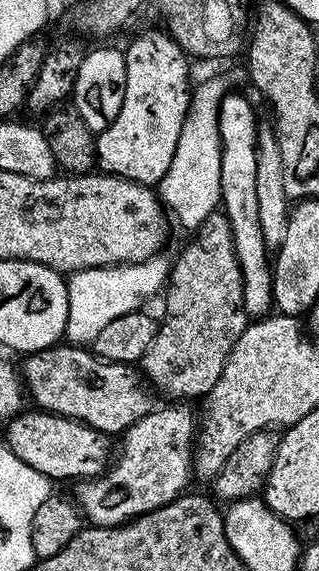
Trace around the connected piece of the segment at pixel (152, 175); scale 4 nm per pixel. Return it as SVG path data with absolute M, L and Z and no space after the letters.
M167 31L144 32L132 40L124 52L126 62L126 94L118 118L106 131L96 136L96 162L105 173L132 180L135 184L159 185L160 179L170 170L178 138L182 134L188 106L192 102L190 84L188 88L189 57L180 49L178 42Z

